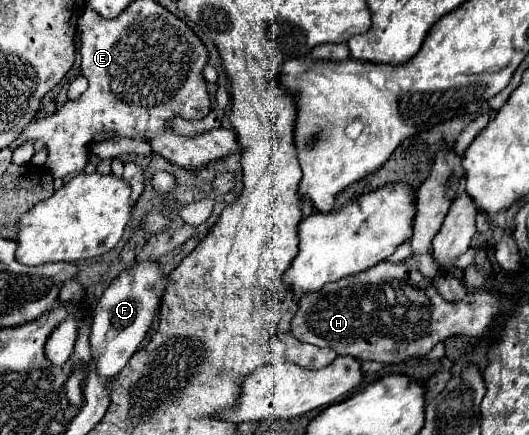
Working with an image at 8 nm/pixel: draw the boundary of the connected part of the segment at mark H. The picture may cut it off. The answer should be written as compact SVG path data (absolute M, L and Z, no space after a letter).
M388 260L368 268L366 272L346 276L338 282L328 282L318 292L302 292L298 296L298 310L290 322L292 336L300 342L308 342L314 346L328 346L336 350L338 356L352 356L360 362L376 360L384 364L402 362L412 356L426 356L438 342L450 336L482 336L492 320L500 312L500 302L490 292L476 290L468 292L460 302L446 302L444 296L438 294L434 284L422 276L418 270L408 266L406 262L392 264Z

